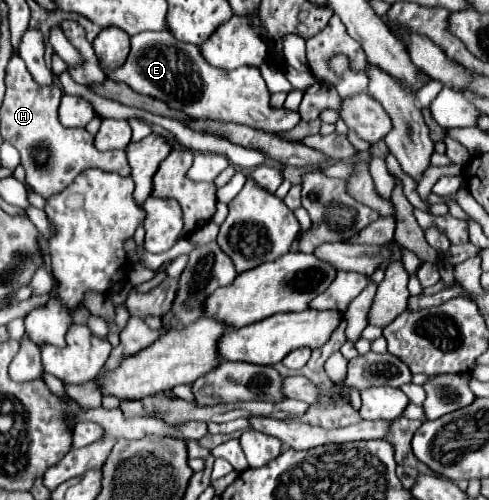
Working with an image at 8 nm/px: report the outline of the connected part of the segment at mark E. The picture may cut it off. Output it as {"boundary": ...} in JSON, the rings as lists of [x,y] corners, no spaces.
{"boundary":[[[142,31],[140,35],[130,37],[130,43],[132,43],[132,49],[130,49],[130,55],[128,55],[124,67],[120,67],[116,71],[104,69],[104,73],[106,73],[106,77],[110,77],[114,81],[128,83],[134,91],[138,91],[142,95],[162,99],[172,109],[184,111],[186,115],[196,117],[196,119],[222,119],[222,123],[242,123],[242,125],[256,127],[260,131],[270,131],[270,133],[290,131],[300,123],[298,111],[270,105],[270,91],[268,91],[268,87],[266,87],[266,83],[264,83],[264,79],[256,67],[238,67],[234,71],[210,67],[202,59],[200,47],[176,41],[168,31]]]}

